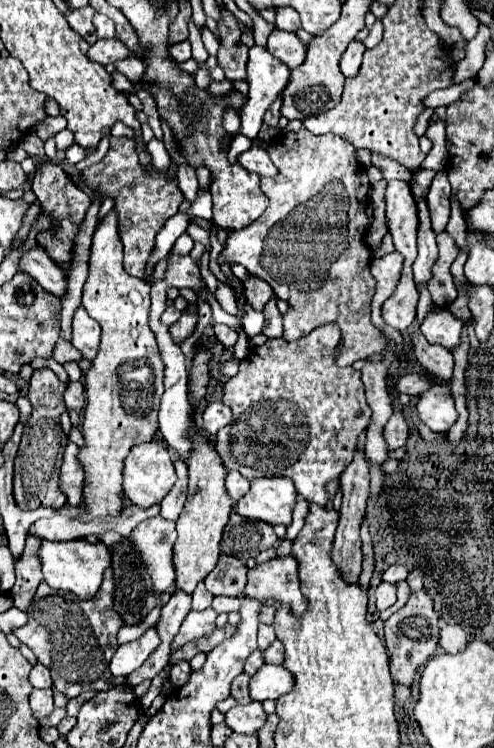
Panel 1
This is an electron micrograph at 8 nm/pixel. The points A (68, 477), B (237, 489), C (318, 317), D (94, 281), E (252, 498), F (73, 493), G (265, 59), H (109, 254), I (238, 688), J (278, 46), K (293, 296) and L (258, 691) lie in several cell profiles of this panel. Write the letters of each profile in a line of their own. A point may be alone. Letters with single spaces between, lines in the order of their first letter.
A F
B
C K
D H
E
G
I
J
L

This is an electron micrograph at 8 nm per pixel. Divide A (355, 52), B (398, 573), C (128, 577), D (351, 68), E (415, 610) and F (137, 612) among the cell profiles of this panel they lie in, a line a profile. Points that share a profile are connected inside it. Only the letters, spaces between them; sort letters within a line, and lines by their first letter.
A D
B
C F
E

